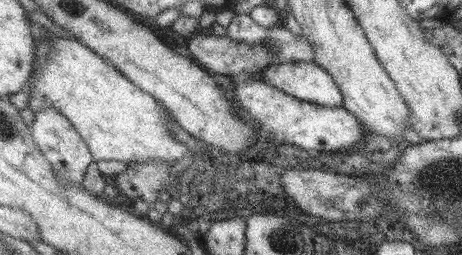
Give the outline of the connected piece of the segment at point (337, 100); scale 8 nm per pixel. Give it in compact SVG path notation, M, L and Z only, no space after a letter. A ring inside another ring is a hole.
M299 61L293 63L271 63L267 69L259 73L261 80L301 101L308 101L325 107L343 107L343 94L329 72L313 61Z

